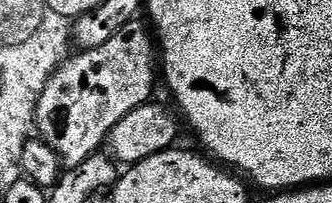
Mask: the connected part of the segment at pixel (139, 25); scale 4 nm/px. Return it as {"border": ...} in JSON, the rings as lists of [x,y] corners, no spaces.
{"border":[[[135,20],[124,24],[112,40],[100,44],[100,48],[84,50],[67,57],[44,84],[35,108],[34,125],[37,137],[56,152],[63,167],[79,166],[88,156],[99,153],[107,145],[112,128],[132,112],[155,97],[154,74],[156,78],[156,38],[145,21]]]}

